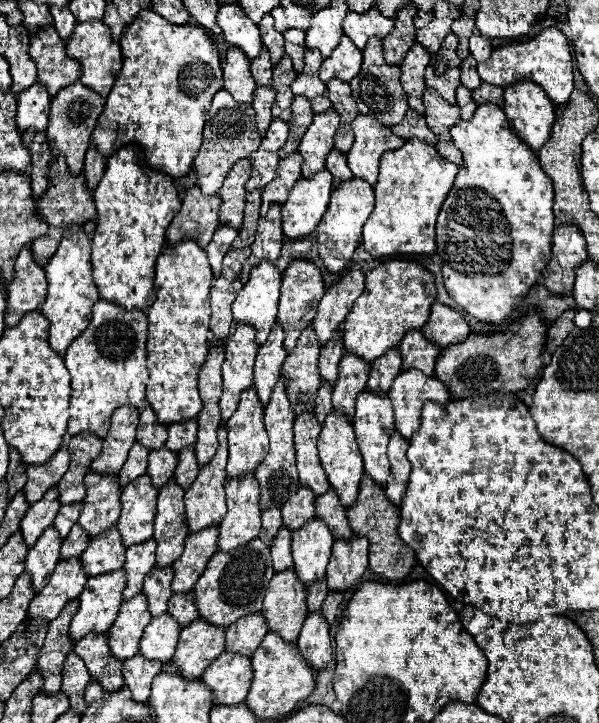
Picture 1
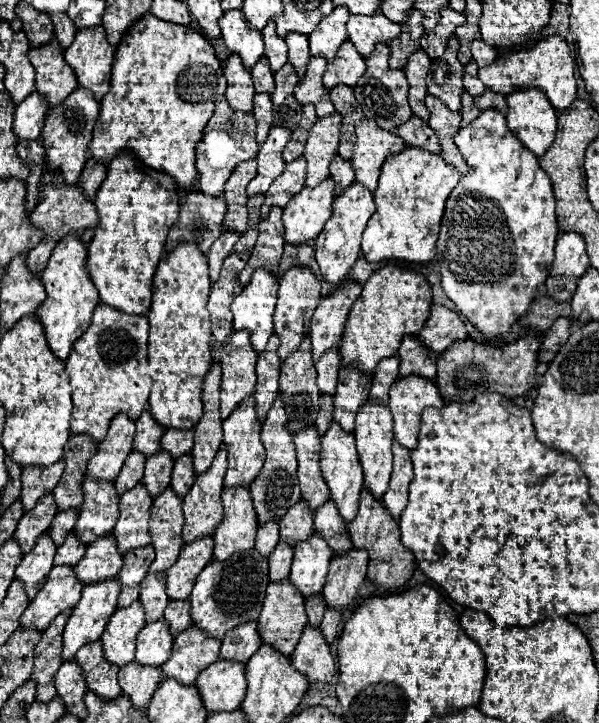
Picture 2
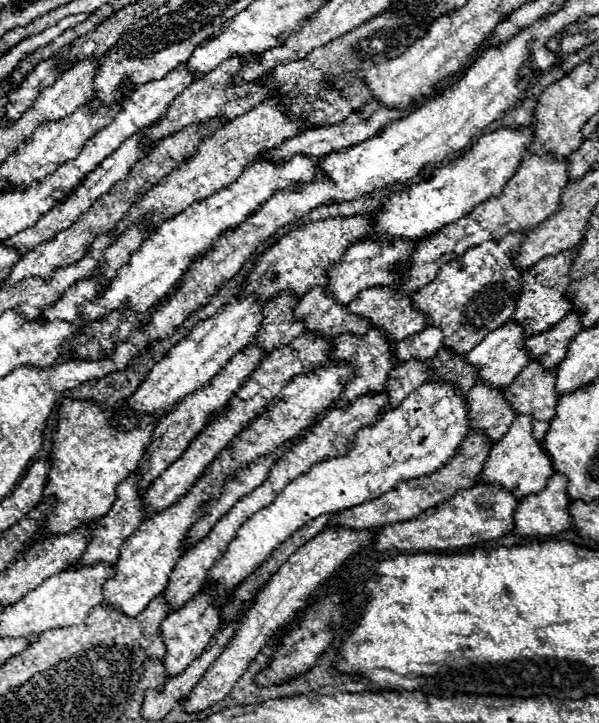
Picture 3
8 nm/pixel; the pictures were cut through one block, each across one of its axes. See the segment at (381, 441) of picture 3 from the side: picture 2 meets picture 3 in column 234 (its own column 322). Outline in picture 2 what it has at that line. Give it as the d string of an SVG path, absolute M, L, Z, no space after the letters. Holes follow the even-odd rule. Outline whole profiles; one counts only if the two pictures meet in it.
M314 532L308 540L296 544L290 580L294 586L298 586L302 596L322 592L330 560L332 550L318 532Z

